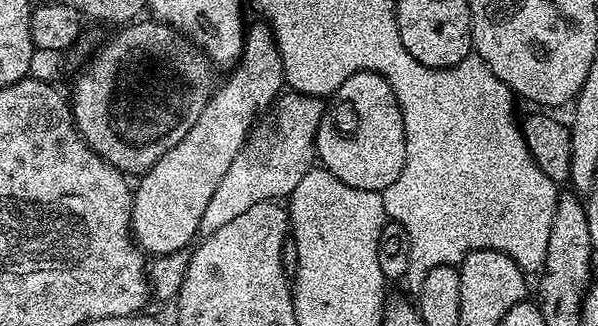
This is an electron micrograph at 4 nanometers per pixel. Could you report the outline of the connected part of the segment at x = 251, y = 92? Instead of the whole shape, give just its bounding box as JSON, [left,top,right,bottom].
[132,22,285,257]

